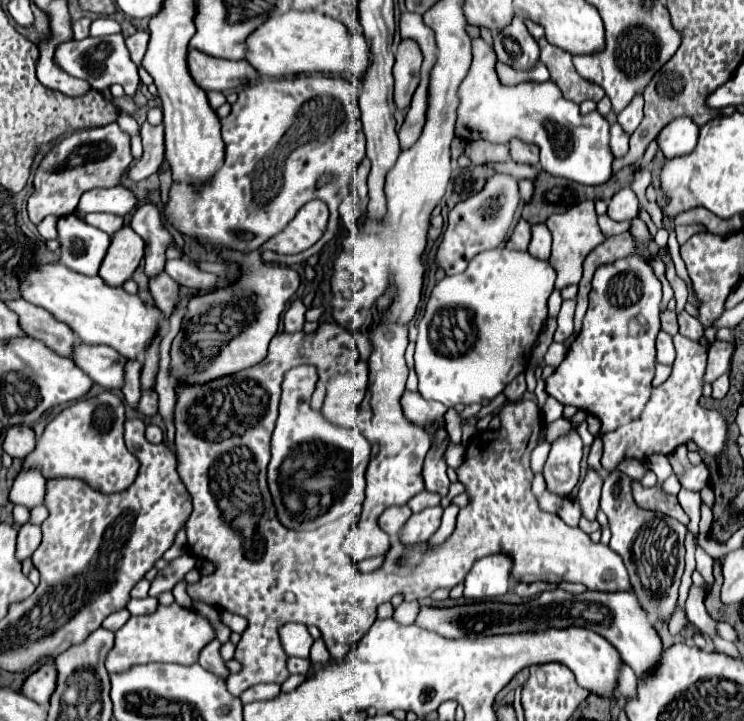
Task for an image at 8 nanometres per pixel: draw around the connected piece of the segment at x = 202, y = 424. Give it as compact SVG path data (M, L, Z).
M320 323L320 327L314 331L314 333L310 333L310 335L306 335L304 331L300 331L300 333L278 333L278 335L274 335L274 339L270 341L270 349L268 349L268 357L266 357L266 361L262 361L262 365L256 365L256 367L250 367L250 369L244 369L242 373L238 373L236 377L222 377L222 379L218 379L218 381L212 381L212 385L198 385L198 387L176 387L176 391L178 391L178 401L176 401L176 409L174 409L174 427L176 427L176 449L178 449L178 459L180 459L180 465L178 465L178 475L180 475L180 479L182 479L182 483L186 485L186 489L188 489L188 493L192 495L192 501L194 501L194 511L192 511L192 515L190 515L190 519L188 519L188 547L190 547L190 553L194 555L194 557L200 557L200 559L210 559L210 561L214 561L216 563L216 571L212 573L212 575L208 575L208 577L202 577L198 583L188 583L188 587L186 587L186 593L192 597L192 601L202 601L202 603L208 603L208 605L212 605L212 607L218 607L218 609L222 609L222 611L230 611L230 613L236 613L236 615L240 615L240 617L246 617L248 619L248 629L242 633L242 641L240 641L240 651L236 651L236 655L234 655L234 659L242 665L242 671L240 673L234 673L234 675L230 675L228 679L226 679L226 687L228 687L228 691L232 693L232 695L240 695L242 691L246 691L248 687L252 687L252 685L258 685L258 683L284 683L284 679L290 675L288 673L288 669L286 669L286 653L284 653L284 649L282 649L282 643L280 643L280 637L278 637L278 627L282 627L284 623L290 623L290 621L294 621L294 623L304 623L304 625L316 625L318 629L320 629L320 633L322 633L322 637L324 637L324 643L326 643L326 649L330 651L330 655L332 655L332 659L338 659L338 657L346 657L346 653L350 651L350 645L354 645L354 643L358 643L362 637L364 637L364 633L370 629L370 625L376 621L376 607L380 605L380 603L386 603L386 601L390 601L394 595L404 595L404 601L420 601L420 599L426 599L426 597L430 597L436 589L440 589L440 587L448 587L448 589L452 589L454 585L458 585L460 581L464 581L464 577L466 577L466 573L470 571L470 565L474 565L474 561L478 561L478 557L486 557L486 555L490 555L490 553L500 553L500 551L504 551L504 553L510 553L512 557L514 557L514 573L512 573L512 583L514 581L524 581L524 583L532 583L532 581L548 581L548 583L560 583L560 581L572 581L572 583L582 583L582 585L586 585L588 589L592 589L592 591L622 591L622 589L628 589L630 591L630 581L628 581L628 573L626 573L626 567L624 567L624 563L622 563L622 557L618 555L618 553L614 553L610 547L606 547L606 545L602 545L602 543L592 543L590 539L588 539L588 535L584 533L584 531L580 531L578 527L568 527L558 515L554 515L554 513L544 513L542 509L540 509L540 505L538 505L538 499L534 497L534 493L530 491L530 481L532 481L532 477L534 477L534 473L530 471L530 451L536 447L536 443L538 443L538 435L540 435L540 431L542 429L546 429L546 439L548 441L554 441L554 437L560 437L560 433L566 433L566 425L568 425L568 421L566 419L558 419L558 421L554 421L554 423L550 423L550 425L546 425L544 427L544 423L542 423L542 417L540 417L540 411L538 411L538 407L536 407L536 403L534 401L530 401L530 399L522 399L522 401L514 401L514 403L506 403L504 407L502 407L502 411L500 411L500 419L502 419L502 427L498 429L498 431L482 431L482 433L476 433L472 439L470 439L470 445L466 447L466 461L462 463L462 467L456 471L458 473L458 479L466 485L466 493L470 495L470 503L464 507L464 509L460 509L460 513L458 513L458 519L456 519L456 529L454 529L454 533L442 543L442 545L434 545L434 547L430 547L426 553L410 553L410 547L408 545L402 545L398 539L394 539L392 541L392 545L390 545L390 549L388 549L388 553L384 555L384 563L382 563L382 567L378 569L378 571L372 571L372 573L360 573L356 567L354 567L354 563L351 561L350 557L348 557L344 550L342 550L342 539L344 539L344 535L346 535L346 531L348 531L348 527L354 523L354 517L352 515L346 515L346 517L340 517L338 521L332 521L332 523L326 523L326 525L322 525L322 527L318 527L318 529L312 529L312 531L294 531L294 529L286 529L278 519L276 519L276 513L274 513L274 505L272 505L272 497L270 497L270 491L268 491L268 485L266 485L266 467L268 467L268 461L270 461L270 435L272 435L272 429L274 429L274 421L276 421L276 413L278 413L278 401L280 401L280 383L282 383L282 377L284 377L284 373L290 369L290 367L296 367L296 365L304 365L304 363L308 363L308 365L316 365L316 369L318 369L318 375L320 375L320 379L318 379L318 385L315 387L315 391L312 394L310 400L310 406L313 410L320 411L324 403L324 397L326 397L326 385L328 385L328 381L330 379L336 379L336 375L344 375L344 373L348 373L348 371L354 371L354 367L362 361L360 357L360 353L357 349L356 341L354 338L353 333L359 332L350 332L347 329L342 329L340 325L336 325L336 323Z

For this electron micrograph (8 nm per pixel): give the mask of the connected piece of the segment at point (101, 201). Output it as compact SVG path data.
M116 185L110 189L90 189L82 195L78 211L80 213L116 213L126 215L132 213L138 207L138 199L132 195L132 191Z

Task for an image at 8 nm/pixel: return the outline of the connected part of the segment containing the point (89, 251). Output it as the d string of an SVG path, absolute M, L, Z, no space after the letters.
M76 215L60 217L56 229L60 239L60 263L82 275L98 275L110 245L110 235L82 223Z

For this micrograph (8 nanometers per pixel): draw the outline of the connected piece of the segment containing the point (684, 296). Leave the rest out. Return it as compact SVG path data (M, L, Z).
M660 253L660 255L662 255L662 259L664 259L664 263L666 263L666 277L668 277L668 281L670 281L672 289L674 289L674 297L676 297L676 313L682 313L682 311L684 311L684 305L686 305L686 301L688 301L688 287L686 287L686 283L676 275L670 257L664 255L664 253Z

